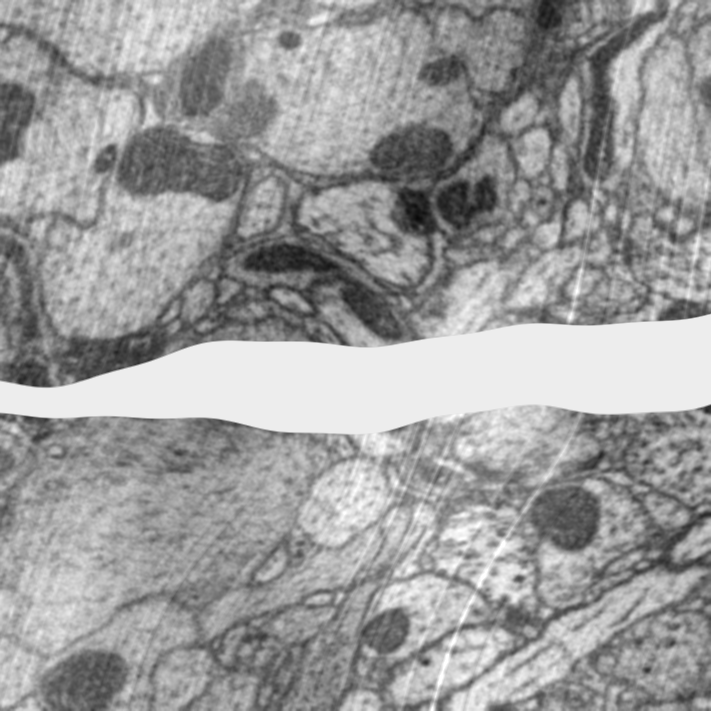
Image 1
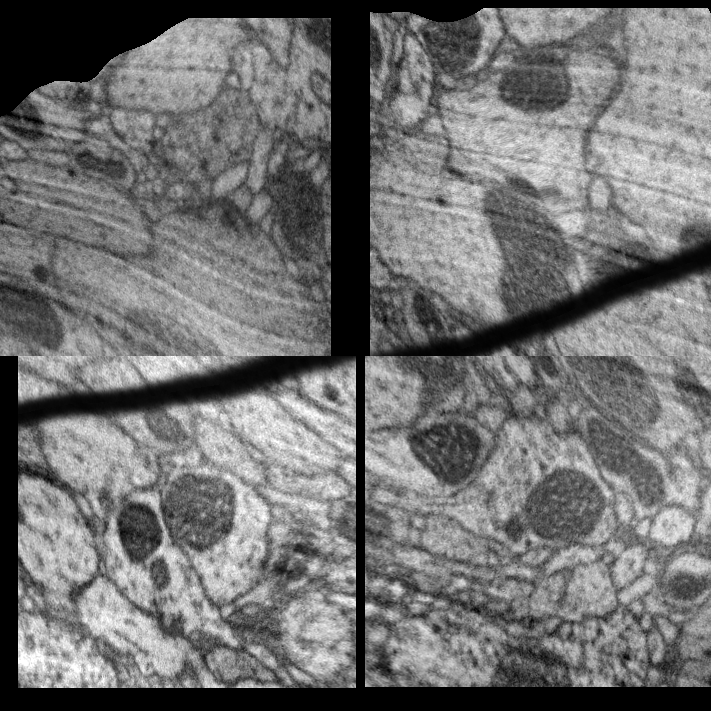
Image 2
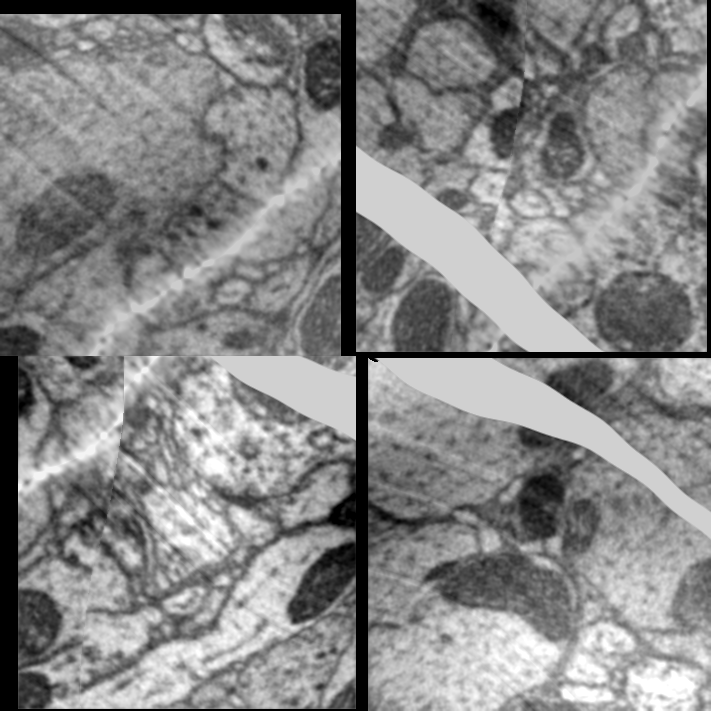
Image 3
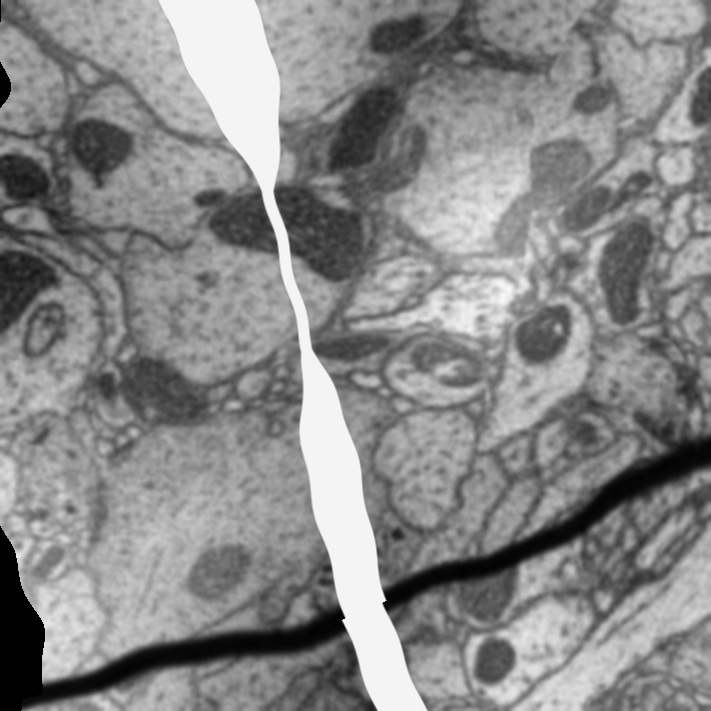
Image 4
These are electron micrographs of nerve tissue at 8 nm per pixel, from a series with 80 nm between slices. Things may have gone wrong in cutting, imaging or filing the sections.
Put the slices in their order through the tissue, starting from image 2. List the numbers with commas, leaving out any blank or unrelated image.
2, 3, 4, 1

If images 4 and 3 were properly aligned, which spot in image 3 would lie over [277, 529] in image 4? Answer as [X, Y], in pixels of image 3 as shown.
[140, 174]

